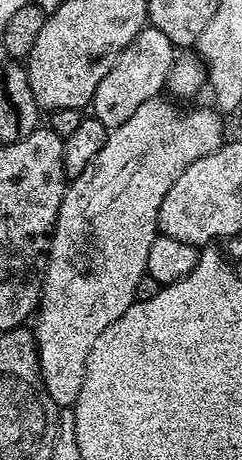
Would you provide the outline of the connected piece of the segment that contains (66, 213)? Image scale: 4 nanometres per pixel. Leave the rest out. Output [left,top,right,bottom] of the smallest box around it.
[34,97,226,408]

